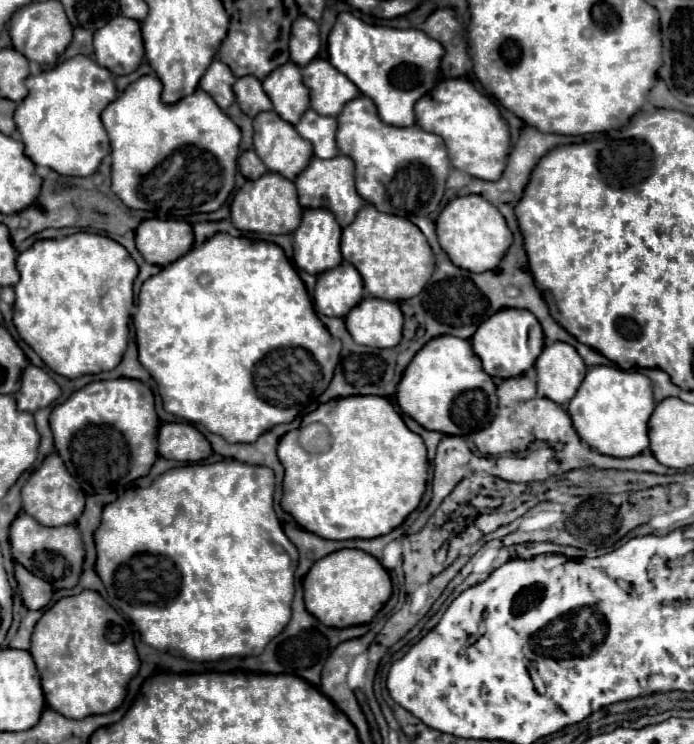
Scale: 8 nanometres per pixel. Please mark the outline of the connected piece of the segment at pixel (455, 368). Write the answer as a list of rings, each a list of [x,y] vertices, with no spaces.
[[[441,336],[427,342],[407,366],[399,386],[399,408],[427,430],[447,436],[469,436],[485,428],[497,412],[497,388],[485,374],[481,360],[473,354],[471,342],[453,336]]]

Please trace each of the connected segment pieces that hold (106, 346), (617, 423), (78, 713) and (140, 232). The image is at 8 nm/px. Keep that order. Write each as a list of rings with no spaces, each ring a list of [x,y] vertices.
[[[77,232],[61,240],[39,240],[17,256],[17,270],[21,280],[15,286],[13,324],[47,368],[65,378],[79,378],[83,374],[113,370],[121,362],[129,340],[133,282],[139,270],[131,254],[119,242],[91,232]]]
[[[615,366],[589,368],[575,398],[567,404],[581,440],[585,440],[593,450],[617,458],[637,456],[649,448],[647,426],[653,408],[655,400],[651,380],[641,372],[627,372]]]
[[[93,590],[61,598],[53,608],[49,608],[33,630],[29,652],[37,664],[47,704],[67,718],[85,718],[117,710],[125,700],[129,680],[139,672],[141,664],[133,646],[131,624]]]
[[[145,220],[135,230],[137,250],[149,264],[167,266],[193,246],[193,228],[179,220]]]

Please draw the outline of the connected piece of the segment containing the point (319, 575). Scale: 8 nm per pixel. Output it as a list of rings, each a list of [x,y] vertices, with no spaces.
[[[337,550],[317,560],[303,580],[305,608],[319,622],[333,628],[349,628],[371,622],[391,596],[391,578],[377,558],[363,550]]]

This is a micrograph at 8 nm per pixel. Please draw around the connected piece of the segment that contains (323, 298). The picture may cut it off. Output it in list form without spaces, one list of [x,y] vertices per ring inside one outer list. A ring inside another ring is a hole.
[[[341,262],[337,268],[319,274],[313,300],[317,312],[325,316],[343,318],[363,298],[363,282],[357,268],[349,262]]]

